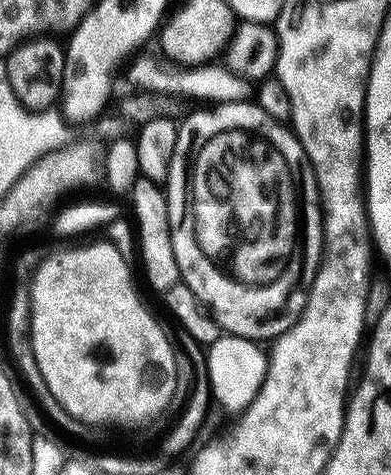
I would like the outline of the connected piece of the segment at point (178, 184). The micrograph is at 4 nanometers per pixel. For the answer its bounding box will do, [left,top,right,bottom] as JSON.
[167,101,323,343]

